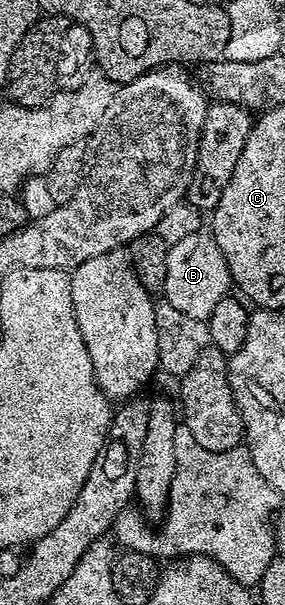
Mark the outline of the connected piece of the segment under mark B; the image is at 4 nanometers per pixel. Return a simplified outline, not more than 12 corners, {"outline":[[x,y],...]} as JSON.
{"outline":[[211,234],[164,253],[163,298],[207,320],[233,286]]}

